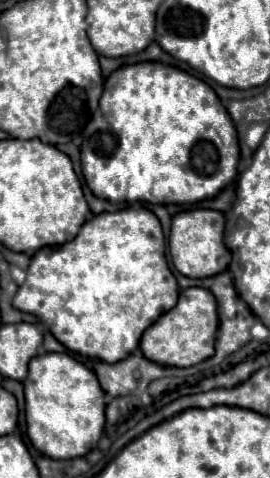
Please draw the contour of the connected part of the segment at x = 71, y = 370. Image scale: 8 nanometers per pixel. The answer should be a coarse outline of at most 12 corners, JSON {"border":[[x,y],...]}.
{"border":[[69,354],[29,362],[27,436],[49,458],[91,452],[97,376]]}

